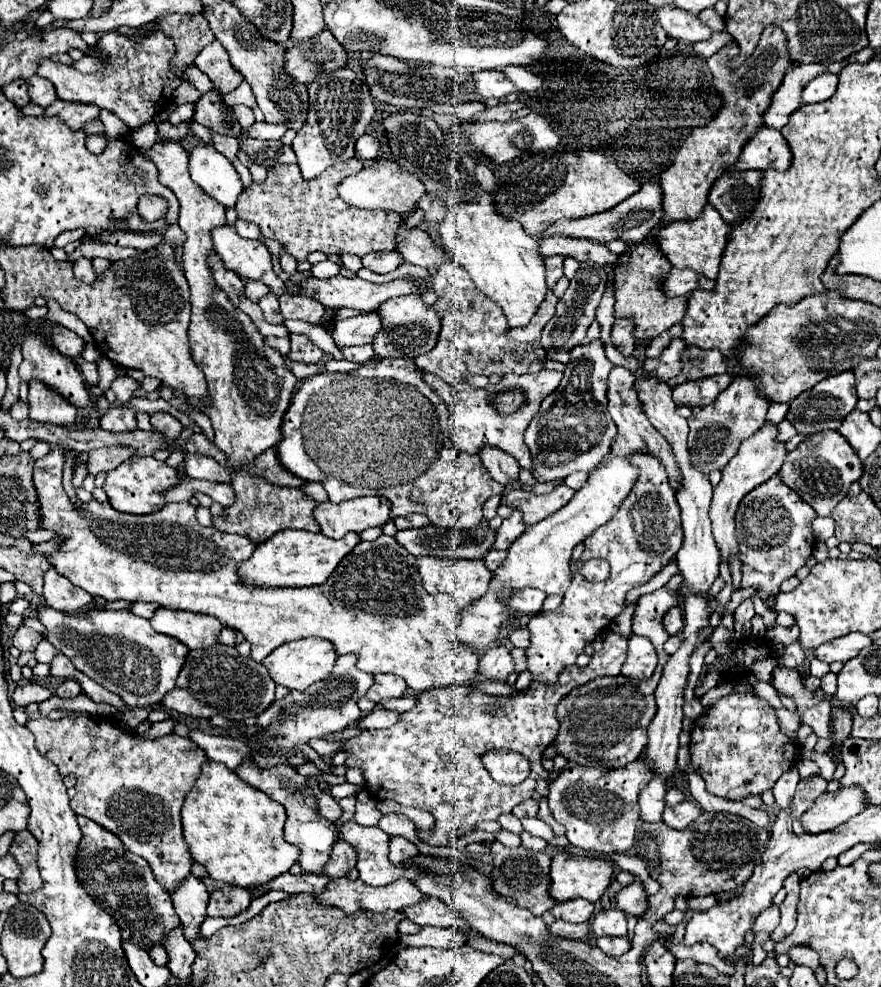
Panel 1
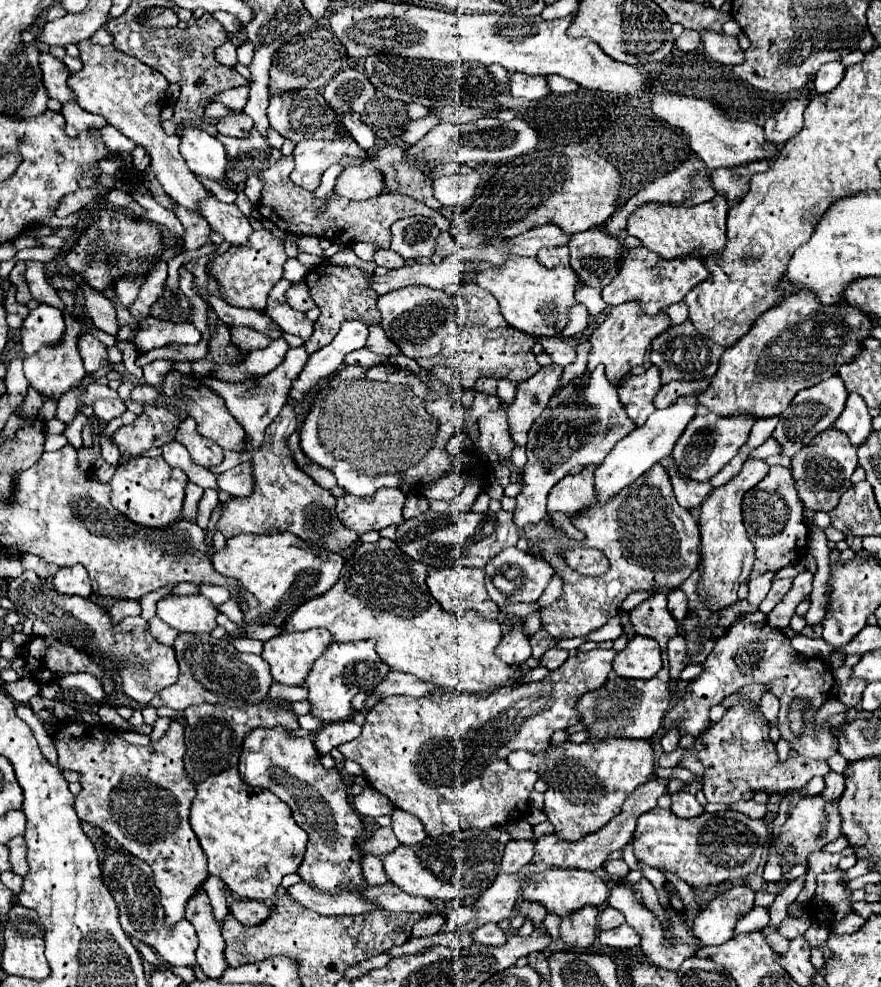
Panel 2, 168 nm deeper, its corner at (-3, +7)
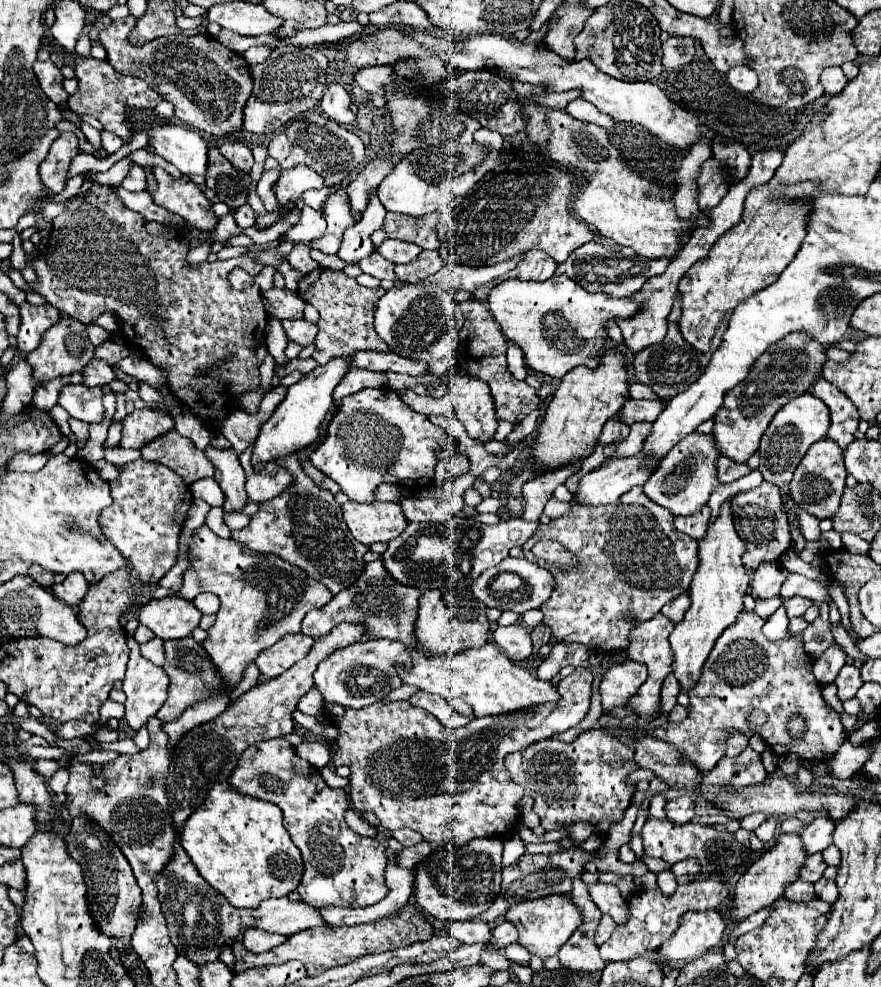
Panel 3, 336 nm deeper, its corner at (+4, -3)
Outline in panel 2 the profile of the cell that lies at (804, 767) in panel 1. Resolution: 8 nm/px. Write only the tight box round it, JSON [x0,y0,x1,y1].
[821,771,845,803]

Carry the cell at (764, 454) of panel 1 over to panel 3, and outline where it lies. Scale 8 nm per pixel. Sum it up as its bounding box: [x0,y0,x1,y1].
[670,499,750,689]

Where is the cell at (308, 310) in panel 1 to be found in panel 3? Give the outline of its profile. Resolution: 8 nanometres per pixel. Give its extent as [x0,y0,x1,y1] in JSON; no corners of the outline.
[264,287,306,321]

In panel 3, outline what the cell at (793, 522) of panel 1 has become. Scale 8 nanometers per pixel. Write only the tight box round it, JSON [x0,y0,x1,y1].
[732,483,792,573]

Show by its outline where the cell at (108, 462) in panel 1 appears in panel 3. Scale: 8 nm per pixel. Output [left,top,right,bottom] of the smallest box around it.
[122,409,174,449]

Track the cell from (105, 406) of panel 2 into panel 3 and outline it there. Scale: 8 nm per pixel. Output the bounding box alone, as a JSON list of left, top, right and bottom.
[58,385,102,423]

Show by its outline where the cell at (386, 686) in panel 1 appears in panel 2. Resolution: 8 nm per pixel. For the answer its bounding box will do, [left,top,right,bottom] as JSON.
[375,671,435,697]

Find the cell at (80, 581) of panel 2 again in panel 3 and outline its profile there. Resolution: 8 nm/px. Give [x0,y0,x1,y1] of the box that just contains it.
[52,571,88,605]

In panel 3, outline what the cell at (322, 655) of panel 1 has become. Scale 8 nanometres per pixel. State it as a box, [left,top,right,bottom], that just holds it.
[256,633,314,679]

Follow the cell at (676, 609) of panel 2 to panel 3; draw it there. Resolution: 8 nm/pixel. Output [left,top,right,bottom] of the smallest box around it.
[662,593,690,623]

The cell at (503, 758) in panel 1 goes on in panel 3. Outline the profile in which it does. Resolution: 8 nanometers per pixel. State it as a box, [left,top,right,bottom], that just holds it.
[506,729,638,845]

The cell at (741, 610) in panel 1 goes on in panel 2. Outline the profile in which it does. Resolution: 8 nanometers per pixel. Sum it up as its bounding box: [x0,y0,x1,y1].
[747,571,775,605]

